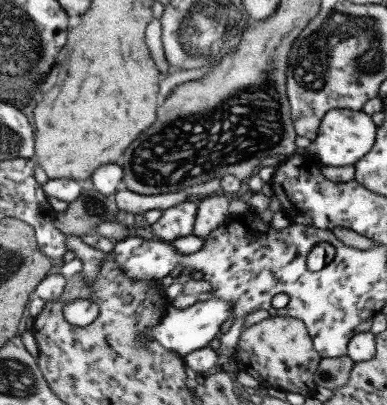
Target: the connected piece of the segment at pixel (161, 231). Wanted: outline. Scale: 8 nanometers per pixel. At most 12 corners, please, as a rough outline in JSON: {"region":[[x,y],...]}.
{"region":[[189,198],[151,225],[167,243],[193,233],[197,203]]}

